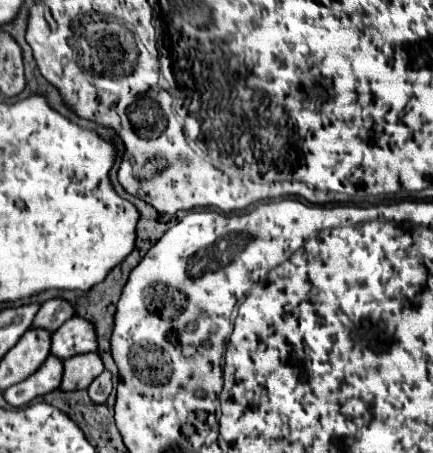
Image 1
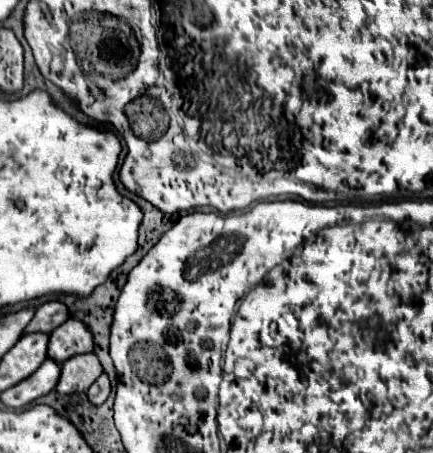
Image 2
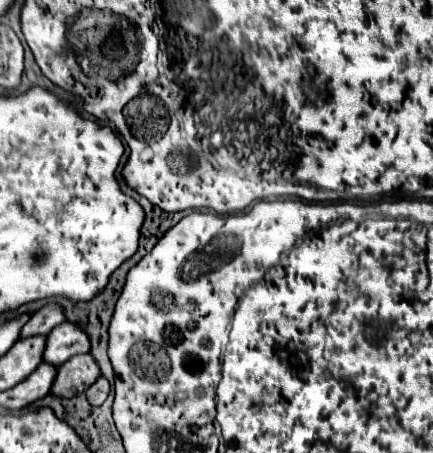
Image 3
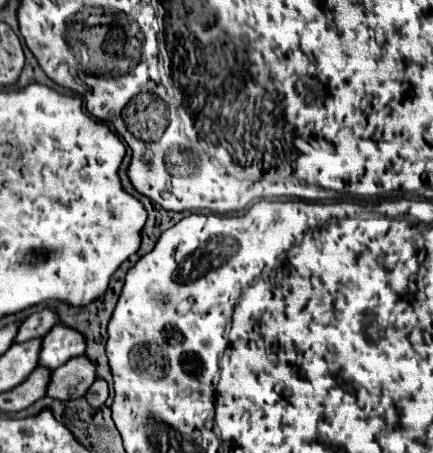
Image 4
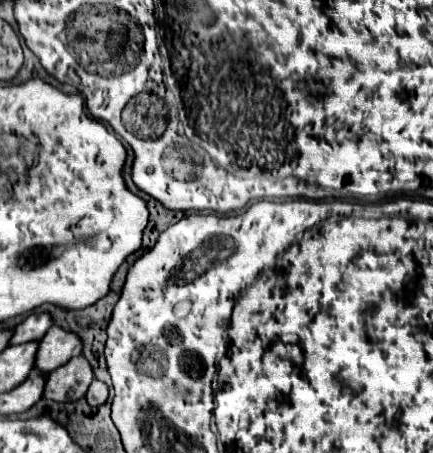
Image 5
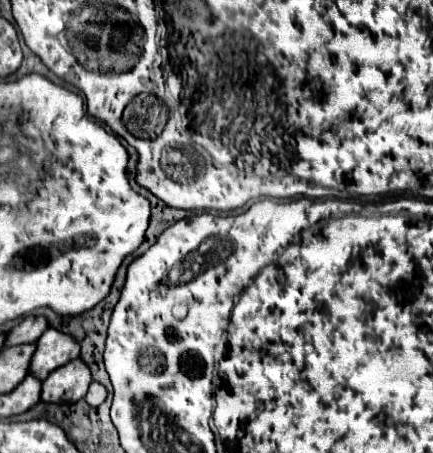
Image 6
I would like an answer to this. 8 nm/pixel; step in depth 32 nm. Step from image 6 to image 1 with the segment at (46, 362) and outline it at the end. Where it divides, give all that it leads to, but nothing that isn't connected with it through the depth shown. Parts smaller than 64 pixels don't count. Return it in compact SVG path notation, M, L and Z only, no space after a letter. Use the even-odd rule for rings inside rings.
M78 316L64 322L52 334L52 342L50 342L50 354L54 354L60 360L68 360L76 354L96 352L96 348L98 342L96 342L94 326L88 320Z

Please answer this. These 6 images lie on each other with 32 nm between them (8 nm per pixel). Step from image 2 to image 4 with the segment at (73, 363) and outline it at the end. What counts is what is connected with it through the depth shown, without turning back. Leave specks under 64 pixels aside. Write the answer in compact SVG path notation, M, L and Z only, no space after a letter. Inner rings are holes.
M76 356L68 364L56 368L48 382L46 396L54 400L74 400L86 394L86 388L96 380L96 368L86 356Z

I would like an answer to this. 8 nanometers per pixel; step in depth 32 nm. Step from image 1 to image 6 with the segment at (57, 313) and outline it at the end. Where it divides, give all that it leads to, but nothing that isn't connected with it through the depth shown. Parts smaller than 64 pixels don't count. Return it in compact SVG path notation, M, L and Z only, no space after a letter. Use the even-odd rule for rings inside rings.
M28 316L6 334L4 348L18 346L18 344L34 344L46 328L48 328L48 322L44 316Z

